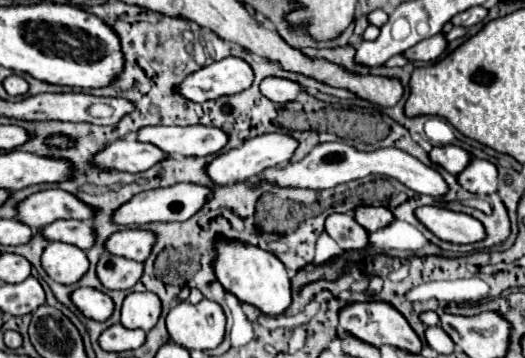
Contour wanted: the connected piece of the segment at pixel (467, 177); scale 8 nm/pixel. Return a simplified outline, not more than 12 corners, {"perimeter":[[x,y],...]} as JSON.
{"perimeter":[[472,158],[458,174],[468,192],[486,196],[498,186],[498,170],[488,160]]}

